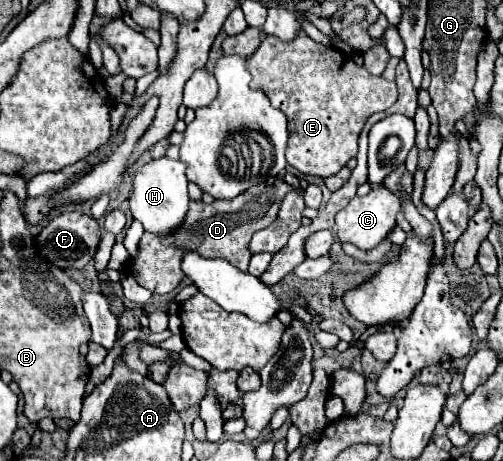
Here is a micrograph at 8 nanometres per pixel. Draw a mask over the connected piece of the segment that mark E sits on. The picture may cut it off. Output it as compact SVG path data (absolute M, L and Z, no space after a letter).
M267 35L259 49L247 59L249 73L253 75L253 87L261 87L269 97L271 105L285 113L289 119L289 141L287 141L287 163L295 167L303 175L315 177L331 177L339 173L349 159L357 155L357 139L365 125L365 121L377 113L385 111L397 101L397 85L383 77L371 75L365 67L359 67L351 61L351 57L335 49L315 43L307 35L299 35L295 41L285 43L273 35Z

